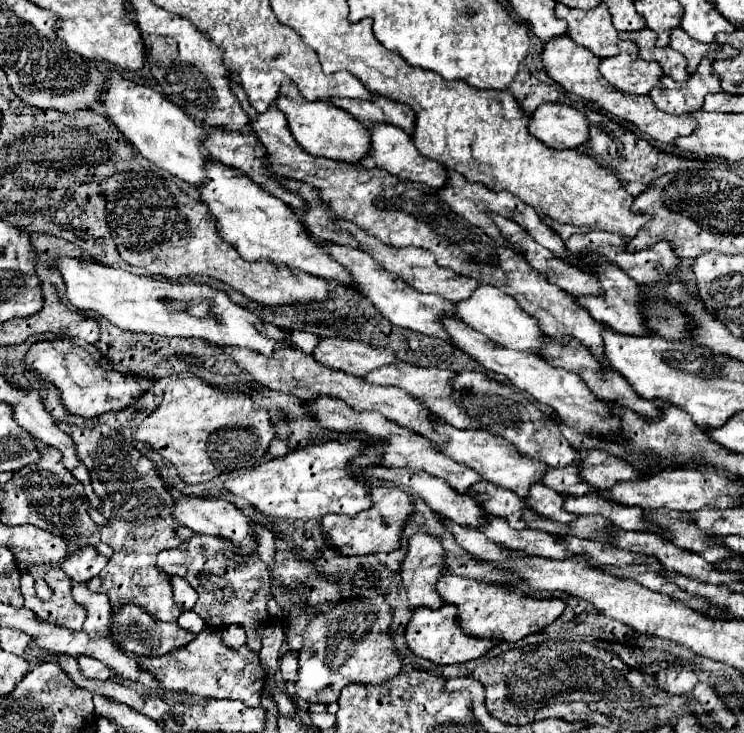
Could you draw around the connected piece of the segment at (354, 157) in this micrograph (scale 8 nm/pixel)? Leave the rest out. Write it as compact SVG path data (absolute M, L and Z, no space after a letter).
M280 95L276 107L286 115L290 131L294 139L302 145L302 149L314 157L340 159L348 163L360 163L370 153L370 131L358 119L354 119L344 109L338 109L330 101L306 101L300 95L288 97Z

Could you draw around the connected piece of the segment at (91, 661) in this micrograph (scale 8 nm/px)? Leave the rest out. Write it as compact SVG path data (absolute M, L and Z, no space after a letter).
M78 657L78 663L80 663L80 669L86 677L98 679L98 681L110 679L110 667L104 665L102 661L98 661L94 657Z

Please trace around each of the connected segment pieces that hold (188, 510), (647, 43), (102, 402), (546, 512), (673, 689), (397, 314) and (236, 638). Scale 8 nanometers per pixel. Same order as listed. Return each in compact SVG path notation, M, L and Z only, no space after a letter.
M164 483L166 489L170 489L170 495L174 499L174 505L172 505L172 517L178 519L178 523L186 525L188 529L192 529L194 533L204 533L204 535L220 535L220 537L230 537L236 547L238 547L238 553L240 555L246 555L250 551L254 551L258 547L258 539L256 535L252 533L250 529L250 519L238 509L234 507L232 503L228 501L218 501L218 499L204 499L204 497L194 497L194 495L186 495L186 493L180 493L176 489L172 489L170 485Z
M642 29L642 31L630 31L630 33L620 33L620 39L630 39L638 45L640 57L646 61L652 61L652 49L656 47L656 33L652 29Z
M66 339L34 343L26 355L26 369L34 369L36 375L52 381L62 393L64 407L80 417L96 417L108 411L126 409L144 393L144 389L140 387L140 377L120 371L106 371L92 359L86 349Z
M542 483L532 485L530 497L526 499L526 503L530 505L530 509L536 509L536 513L540 513L542 517L554 519L560 523L568 523L578 517L578 515L564 511L564 497L560 497L560 493L556 493L554 489L548 489Z
M674 665L674 667L658 671L656 681L660 683L662 691L666 691L666 693L686 695L686 693L690 693L694 689L694 685L698 683L698 677L696 677L692 667Z
M320 243L324 245L324 249L328 249L332 253L332 257L336 257L336 261L340 261L340 265L344 265L356 283L356 289L360 293L364 293L372 305L386 317L390 319L392 325L398 327L406 327L412 331L418 331L422 335L430 335L430 337L438 337L442 341L450 343L450 335L446 333L442 319L444 317L456 317L456 305L444 297L432 295L432 293L420 293L416 289L412 289L410 285L404 285L404 281L394 275L388 273L382 265L378 265L366 251L358 251L358 249L346 249L344 245L332 245L332 243Z
M230 625L230 627L224 629L222 639L224 639L224 643L228 643L230 647L238 649L238 647L242 647L242 645L246 643L246 631L244 631L244 627L240 627L240 625Z

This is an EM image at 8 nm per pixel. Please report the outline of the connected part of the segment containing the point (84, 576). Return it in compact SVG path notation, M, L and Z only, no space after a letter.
M84 545L80 549L76 549L74 553L70 553L64 561L62 561L62 569L76 581L76 583L86 583L92 577L96 577L104 565L108 563L108 559L104 555L100 555L94 547Z

